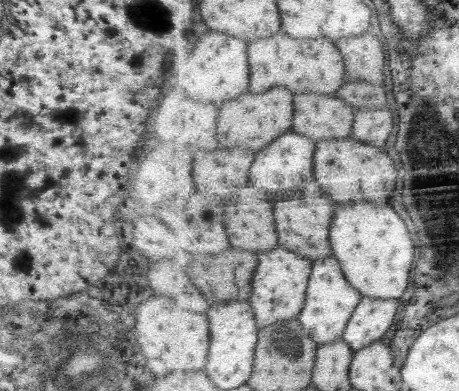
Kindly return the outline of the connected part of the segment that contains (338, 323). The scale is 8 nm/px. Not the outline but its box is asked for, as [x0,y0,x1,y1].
[298,256,365,345]

